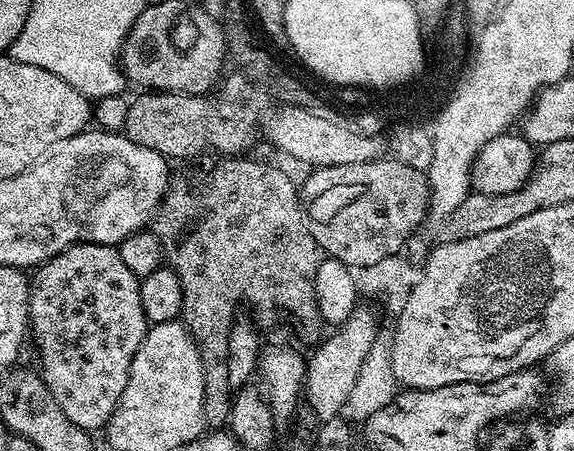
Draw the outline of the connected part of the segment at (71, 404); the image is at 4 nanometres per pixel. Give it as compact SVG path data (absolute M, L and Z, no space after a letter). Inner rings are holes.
M99 243L69 245L50 261L36 266L34 273L37 274L32 274L29 283L29 327L31 341L37 344L41 356L41 378L71 423L86 431L104 430L110 415L117 410L123 387L127 387L135 351L139 351L139 343L143 343L145 332L151 327L139 300L141 278L123 264L123 255L119 255L116 245Z

